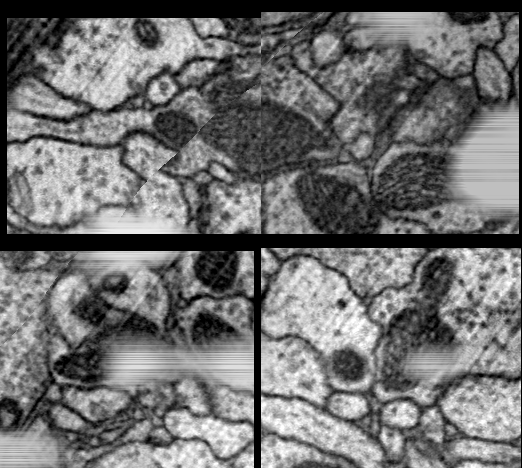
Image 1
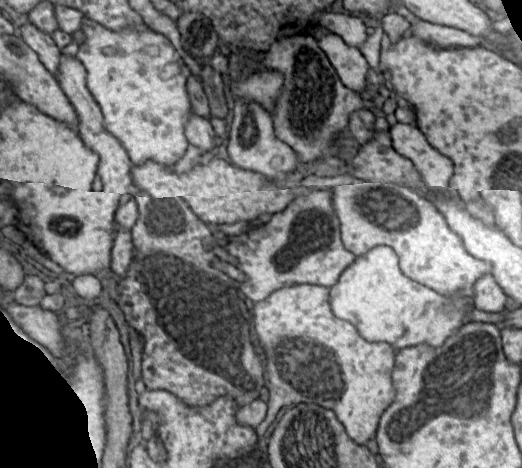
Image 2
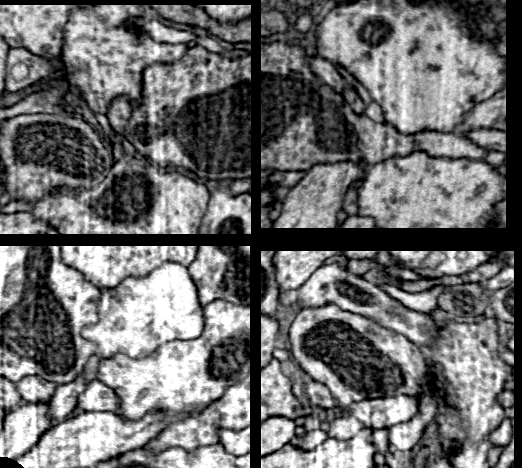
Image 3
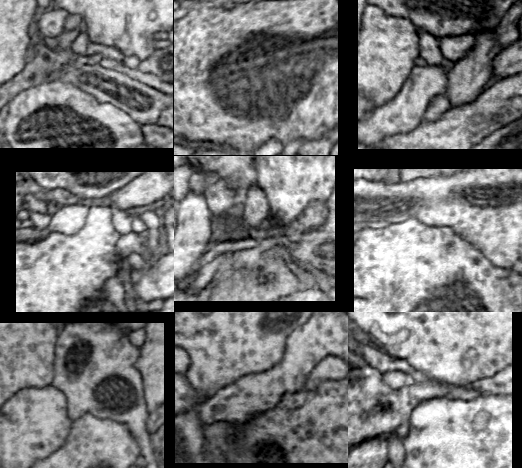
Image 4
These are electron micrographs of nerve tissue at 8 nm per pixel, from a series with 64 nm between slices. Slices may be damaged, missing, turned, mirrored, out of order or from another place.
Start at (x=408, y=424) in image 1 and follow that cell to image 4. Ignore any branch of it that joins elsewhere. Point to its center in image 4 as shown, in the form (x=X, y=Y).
(x=453, y=50)

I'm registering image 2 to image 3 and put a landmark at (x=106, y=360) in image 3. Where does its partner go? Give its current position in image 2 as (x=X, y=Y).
(x=454, y=310)

